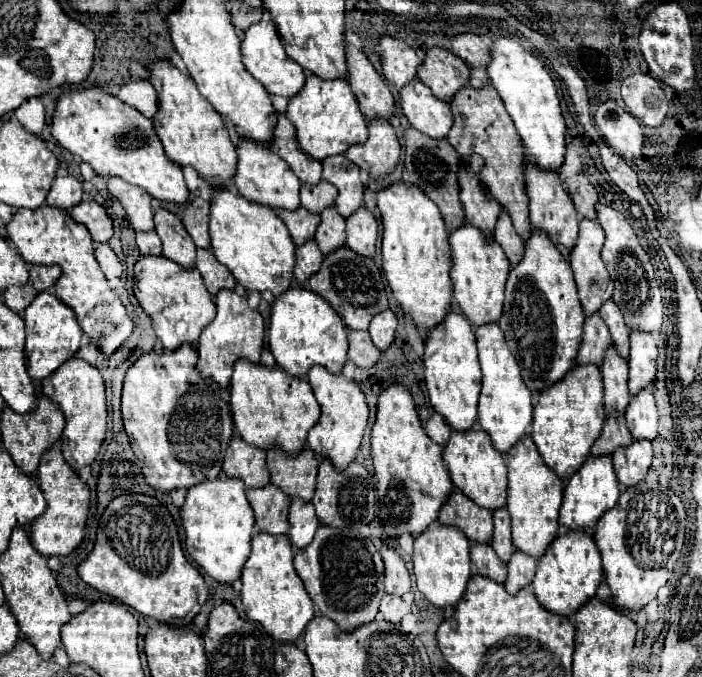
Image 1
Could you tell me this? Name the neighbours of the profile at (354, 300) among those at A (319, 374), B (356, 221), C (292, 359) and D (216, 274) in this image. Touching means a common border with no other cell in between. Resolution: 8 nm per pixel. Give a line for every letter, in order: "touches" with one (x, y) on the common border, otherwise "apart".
A: apart
B: touches (356, 252)
C: touches (329, 306)
D: apart

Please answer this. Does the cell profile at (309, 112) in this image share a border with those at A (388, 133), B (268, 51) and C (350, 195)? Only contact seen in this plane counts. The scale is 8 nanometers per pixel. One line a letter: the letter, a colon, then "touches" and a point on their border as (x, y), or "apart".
A: touches (362, 142)
B: touches (301, 89)
C: touches (332, 155)

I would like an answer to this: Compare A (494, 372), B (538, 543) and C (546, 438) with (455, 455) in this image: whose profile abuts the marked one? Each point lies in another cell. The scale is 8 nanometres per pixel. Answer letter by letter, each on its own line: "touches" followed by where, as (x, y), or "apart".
A: touches (491, 440)
B: touches (506, 481)
C: apart

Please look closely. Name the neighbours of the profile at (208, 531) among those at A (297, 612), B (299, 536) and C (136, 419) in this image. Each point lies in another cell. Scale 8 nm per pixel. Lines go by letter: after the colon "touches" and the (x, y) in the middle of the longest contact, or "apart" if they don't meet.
A: touches (248, 556)
B: apart
C: touches (205, 480)

